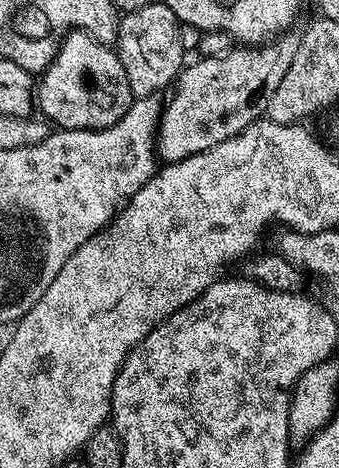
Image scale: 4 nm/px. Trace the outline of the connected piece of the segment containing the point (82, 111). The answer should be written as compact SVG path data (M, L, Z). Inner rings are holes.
M79 29L64 36L54 61L39 76L34 91L39 114L49 124L66 131L101 131L104 127L113 127L132 108L133 102L130 81L120 56L109 44Z

